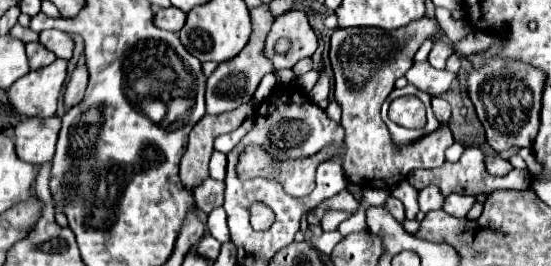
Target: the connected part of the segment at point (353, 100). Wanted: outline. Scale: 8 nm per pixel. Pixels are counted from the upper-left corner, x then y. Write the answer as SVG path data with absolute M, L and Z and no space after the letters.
M421 18L405 28L381 30L381 28L337 28L331 36L329 60L335 76L335 98L343 108L341 126L345 128L345 154L343 174L351 184L361 188L393 188L411 170L437 168L445 162L445 150L453 144L451 130L447 126L437 128L429 136L423 136L415 144L395 150L389 130L381 120L381 104L395 88L395 80L405 76L413 66L413 56L427 38L439 36L439 24L433 18Z

